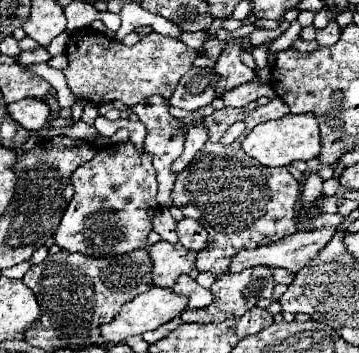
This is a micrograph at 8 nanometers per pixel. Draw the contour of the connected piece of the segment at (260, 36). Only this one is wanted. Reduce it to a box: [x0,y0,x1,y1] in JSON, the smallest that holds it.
[251,22,287,46]

